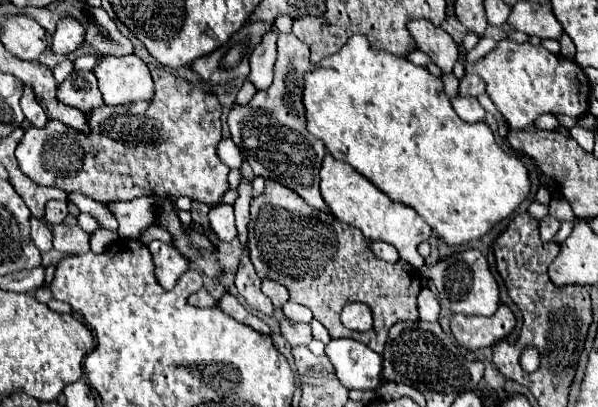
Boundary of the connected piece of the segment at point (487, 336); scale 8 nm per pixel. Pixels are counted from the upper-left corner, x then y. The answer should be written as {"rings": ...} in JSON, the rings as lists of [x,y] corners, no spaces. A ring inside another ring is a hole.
{"rings":[[[501,303],[491,317],[473,317],[465,313],[451,315],[451,333],[459,345],[469,351],[491,347],[495,341],[507,337],[515,327],[511,309]]]}

